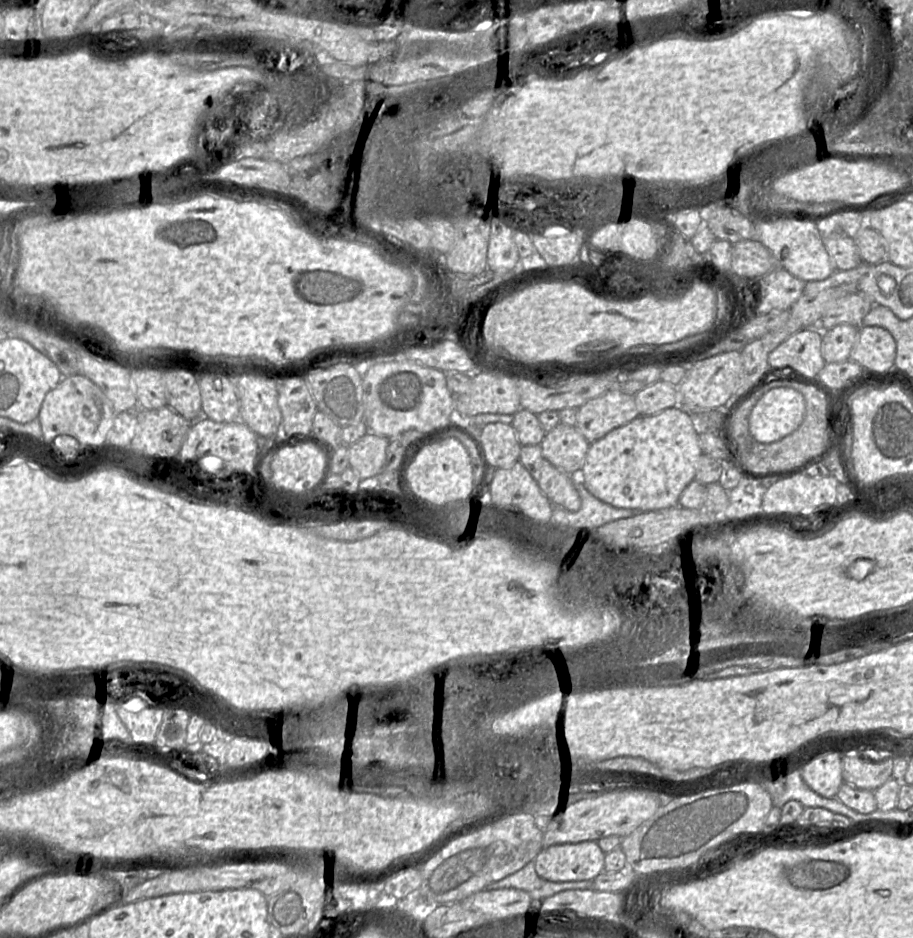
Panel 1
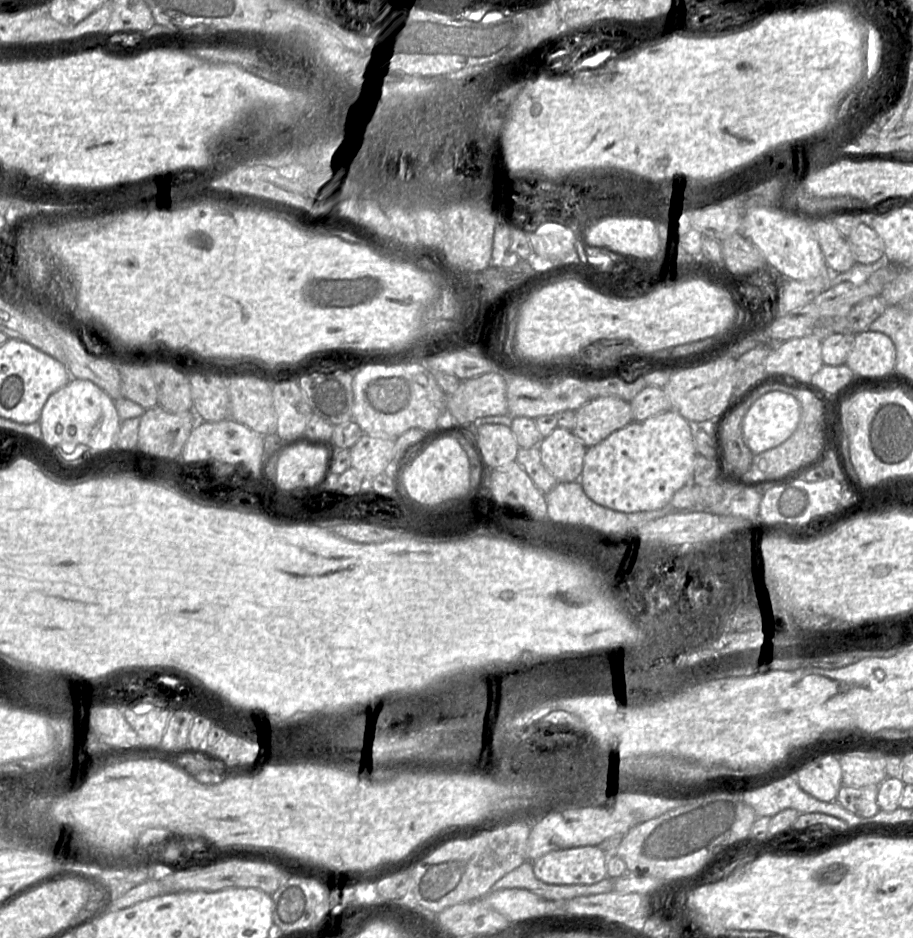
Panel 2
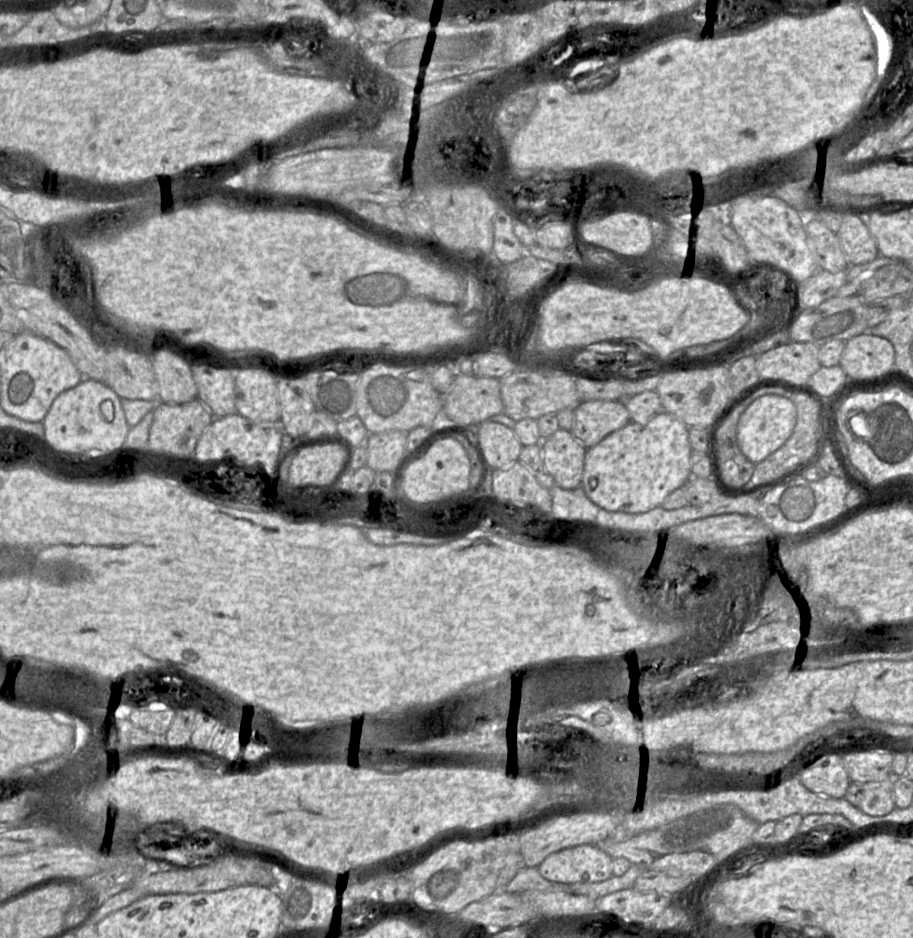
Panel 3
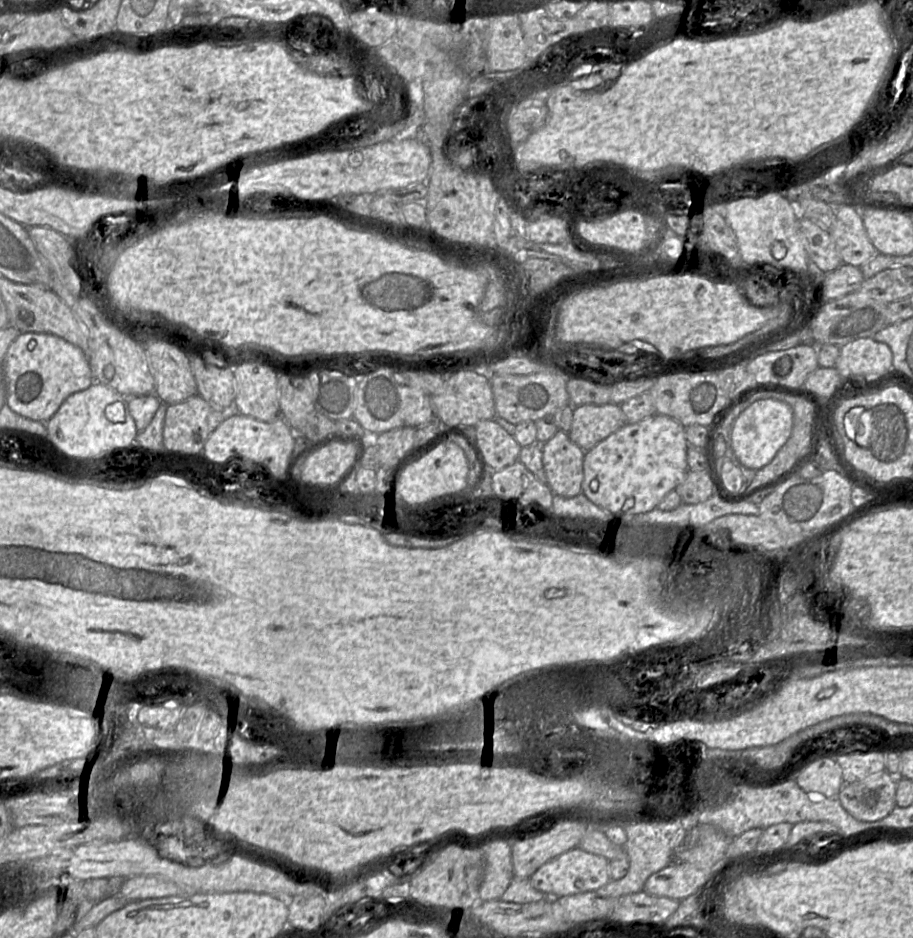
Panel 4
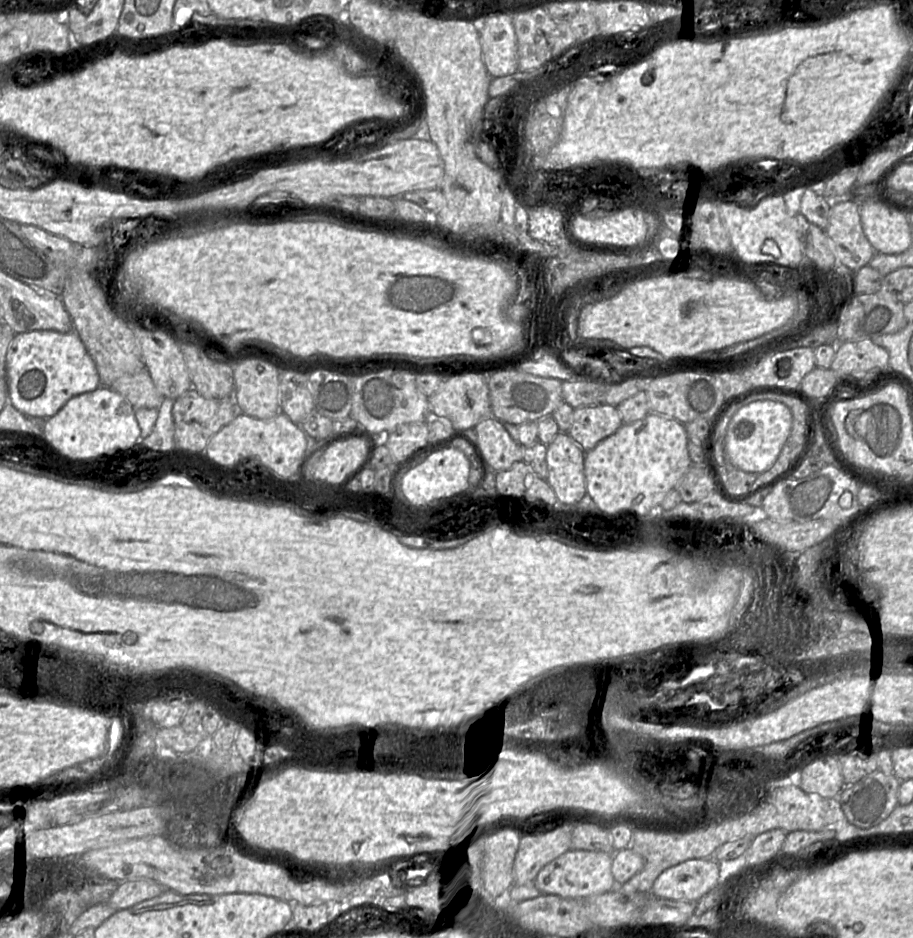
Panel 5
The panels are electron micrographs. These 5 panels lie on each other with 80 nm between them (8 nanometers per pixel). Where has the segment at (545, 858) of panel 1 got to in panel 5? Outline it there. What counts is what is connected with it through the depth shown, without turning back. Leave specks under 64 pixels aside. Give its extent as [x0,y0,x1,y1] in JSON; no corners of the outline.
[533,850,617,898]

